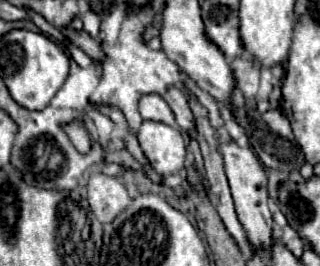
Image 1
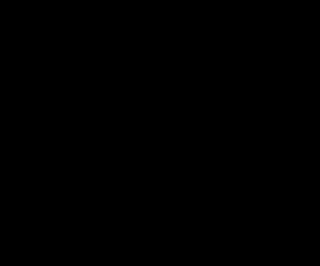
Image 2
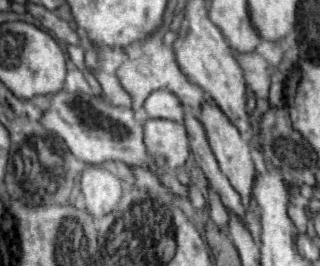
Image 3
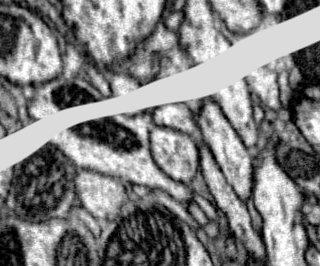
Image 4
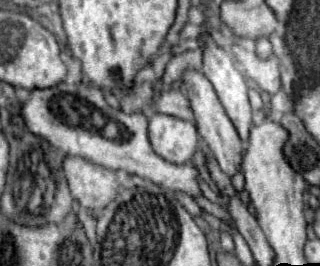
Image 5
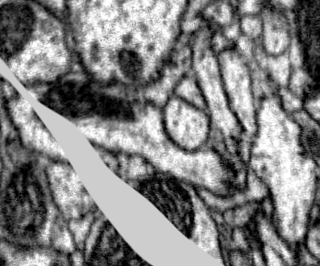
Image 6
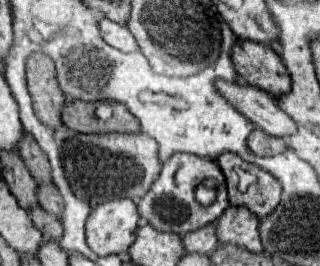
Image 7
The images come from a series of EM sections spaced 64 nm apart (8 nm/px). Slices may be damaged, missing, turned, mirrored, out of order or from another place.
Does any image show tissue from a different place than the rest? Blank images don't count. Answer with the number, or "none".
7

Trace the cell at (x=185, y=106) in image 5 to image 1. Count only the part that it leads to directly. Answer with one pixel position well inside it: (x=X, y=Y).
(x=153, y=107)

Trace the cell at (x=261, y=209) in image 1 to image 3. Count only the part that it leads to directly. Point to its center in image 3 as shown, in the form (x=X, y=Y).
(x=234, y=157)

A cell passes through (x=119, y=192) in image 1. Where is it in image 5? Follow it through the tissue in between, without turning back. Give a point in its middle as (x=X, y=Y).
(x=95, y=187)

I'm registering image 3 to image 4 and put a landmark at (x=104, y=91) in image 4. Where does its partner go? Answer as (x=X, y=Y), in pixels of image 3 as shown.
(x=107, y=98)

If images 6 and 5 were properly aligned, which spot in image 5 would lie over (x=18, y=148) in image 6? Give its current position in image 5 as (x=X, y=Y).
(x=24, y=140)

